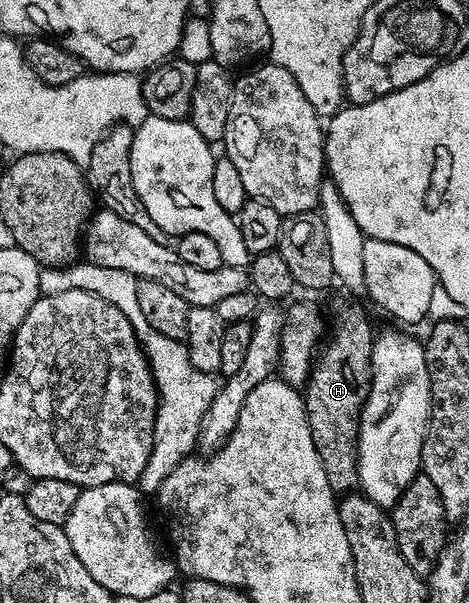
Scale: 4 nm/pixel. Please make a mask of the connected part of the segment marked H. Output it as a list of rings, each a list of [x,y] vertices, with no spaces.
[[[340,307],[336,311],[336,332],[323,344],[303,388],[306,421],[326,469],[326,481],[340,493],[348,493],[358,484],[356,438],[360,432],[360,410],[372,388],[372,340],[374,330],[368,315],[360,307]]]

